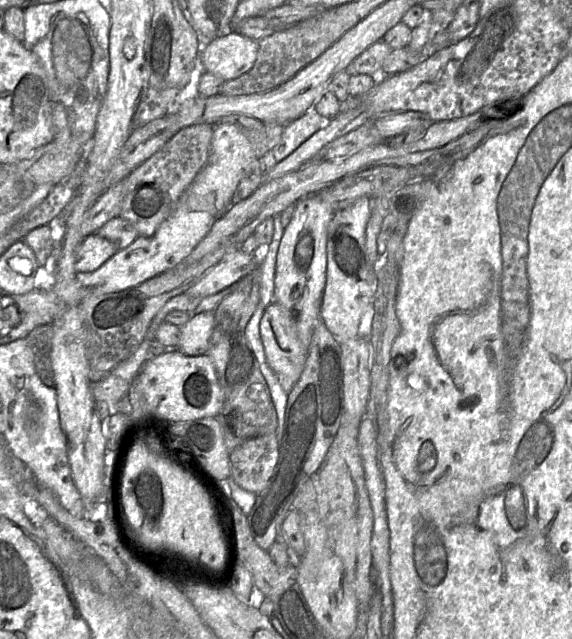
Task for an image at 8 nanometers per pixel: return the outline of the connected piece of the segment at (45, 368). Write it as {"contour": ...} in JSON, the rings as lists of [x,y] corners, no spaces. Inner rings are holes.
{"contour":[[[44,324],[38,326],[26,338],[31,343],[34,365],[38,376],[46,386],[55,388],[55,378],[51,363],[53,325]]]}

